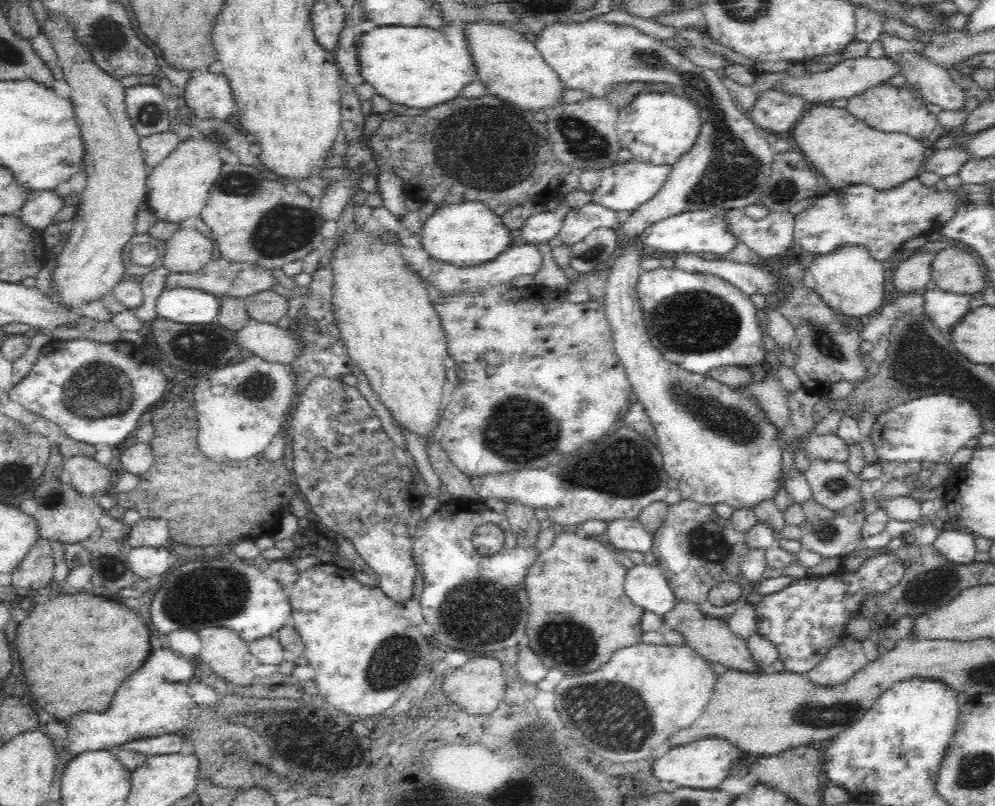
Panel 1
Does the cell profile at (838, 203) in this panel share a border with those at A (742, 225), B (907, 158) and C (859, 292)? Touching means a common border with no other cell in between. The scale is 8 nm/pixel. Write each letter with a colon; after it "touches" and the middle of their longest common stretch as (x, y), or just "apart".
A: touches (792, 230)
B: touches (873, 187)
C: touches (852, 246)

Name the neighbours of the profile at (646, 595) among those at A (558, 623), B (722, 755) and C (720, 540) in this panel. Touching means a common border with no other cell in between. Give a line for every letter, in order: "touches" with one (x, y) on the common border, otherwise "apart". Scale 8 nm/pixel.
A: touches (627, 594)
B: apart
C: touches (667, 581)

